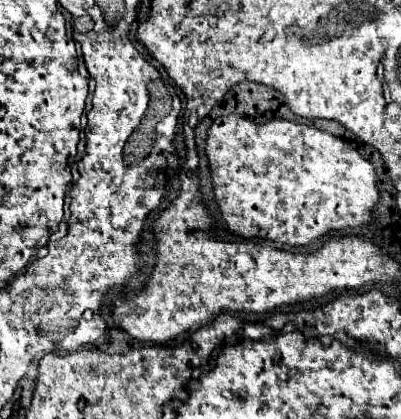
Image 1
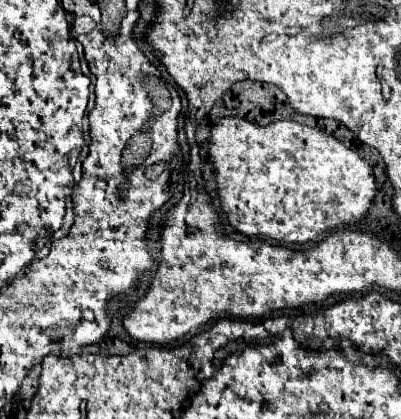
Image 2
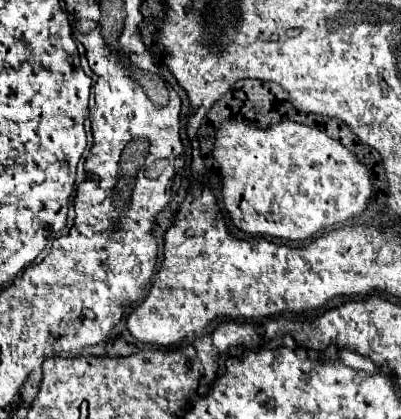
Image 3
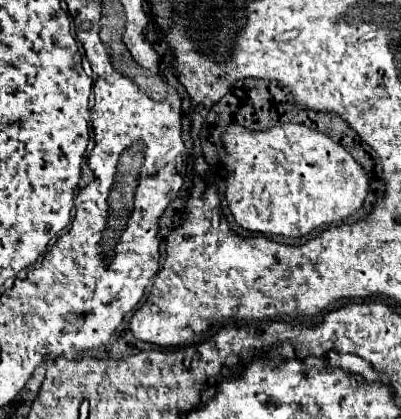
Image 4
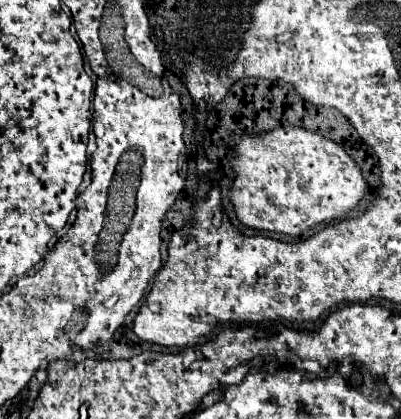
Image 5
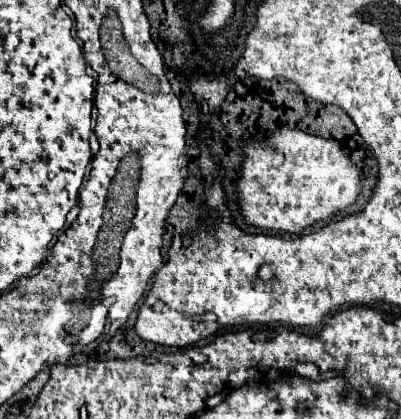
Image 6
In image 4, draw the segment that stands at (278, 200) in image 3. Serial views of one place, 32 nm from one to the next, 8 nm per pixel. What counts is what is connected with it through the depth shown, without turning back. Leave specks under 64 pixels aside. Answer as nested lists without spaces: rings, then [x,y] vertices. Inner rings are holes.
[[[282,124],[266,132],[230,126],[222,142],[220,162],[228,168],[226,200],[236,222],[249,232],[304,237],[332,222],[346,220],[368,194],[362,166],[318,130],[300,124]]]

